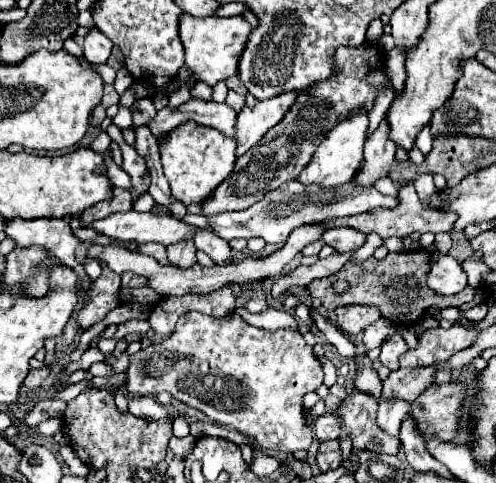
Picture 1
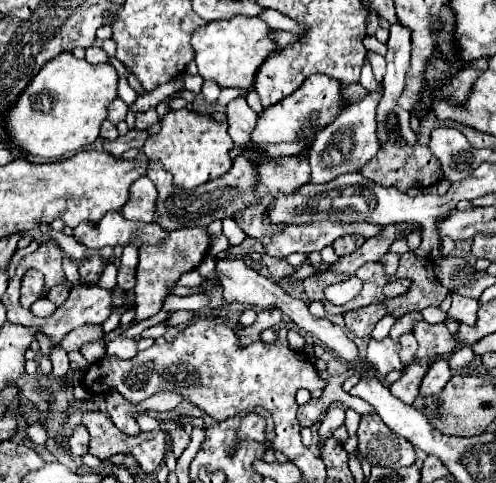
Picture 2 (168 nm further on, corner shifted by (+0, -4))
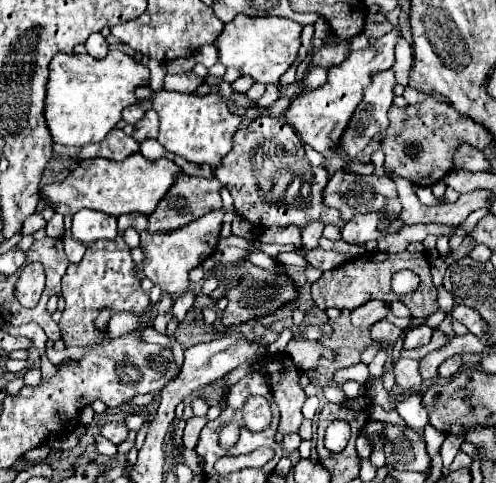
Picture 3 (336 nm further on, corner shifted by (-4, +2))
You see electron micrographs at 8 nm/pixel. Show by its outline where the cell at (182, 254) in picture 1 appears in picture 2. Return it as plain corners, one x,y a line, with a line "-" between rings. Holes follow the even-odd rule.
187,226
181,230
175,230
169,234
167,242
163,246
141,246
139,248
139,266
137,266
137,306
135,306
135,320
131,325
155,316
161,311
164,298
170,293
170,289
176,286
179,274
195,270
201,260
207,256
211,238
203,226

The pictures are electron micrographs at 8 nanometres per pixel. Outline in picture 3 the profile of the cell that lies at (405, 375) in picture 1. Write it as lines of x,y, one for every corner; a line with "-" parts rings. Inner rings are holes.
457,354
457,356
451,356
451,358
447,358
441,366
439,366
439,376
443,376
443,378
449,378
449,376
453,376
457,370
459,370
459,366
461,366
461,356

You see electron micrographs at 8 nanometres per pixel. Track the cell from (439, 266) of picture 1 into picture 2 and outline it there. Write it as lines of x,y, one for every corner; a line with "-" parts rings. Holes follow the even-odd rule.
451,292
451,310
447,314
447,318
453,318
457,322
463,322
463,324
475,324
477,320
477,300
475,298
469,298
469,296
457,296
457,292

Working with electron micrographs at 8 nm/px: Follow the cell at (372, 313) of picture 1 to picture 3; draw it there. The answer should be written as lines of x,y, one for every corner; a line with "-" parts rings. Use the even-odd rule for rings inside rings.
369,300
367,304
363,304
363,306
359,306
359,308
353,310
351,320
359,328
369,328
371,324
383,320
387,316
387,312
389,312
389,306
385,302
381,302
381,300

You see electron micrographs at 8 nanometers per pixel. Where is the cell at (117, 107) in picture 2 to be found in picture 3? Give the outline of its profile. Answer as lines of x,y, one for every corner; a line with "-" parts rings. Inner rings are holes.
135,104
135,106
129,106
129,108
125,108
123,110
123,120
127,122
127,124
137,124
141,118
143,118
143,114
145,114
145,110
139,106
139,104

